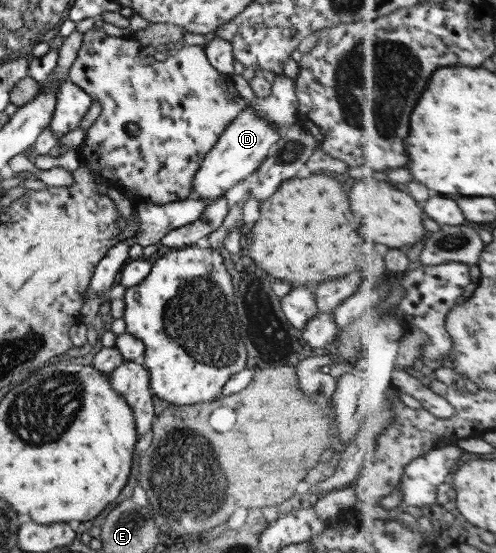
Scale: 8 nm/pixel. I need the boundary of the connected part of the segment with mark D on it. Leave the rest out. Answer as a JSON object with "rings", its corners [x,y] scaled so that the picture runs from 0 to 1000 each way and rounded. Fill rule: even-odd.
{"rings":[[[496,192],[442,244],[433,264],[407,284],[399,309],[385,327],[387,358],[411,358],[421,365],[444,358],[460,342],[520,306],[560,250],[560,235],[540,226],[538,219],[522,213],[522,208]]]}

